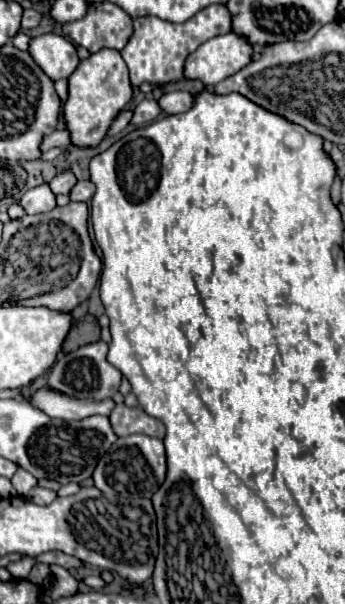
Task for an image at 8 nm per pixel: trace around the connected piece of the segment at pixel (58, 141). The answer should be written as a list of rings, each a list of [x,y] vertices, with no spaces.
[[[54,131],[50,135],[44,137],[42,145],[40,145],[40,151],[48,151],[52,147],[60,147],[60,149],[66,149],[70,145],[70,137],[68,137],[68,131]]]

